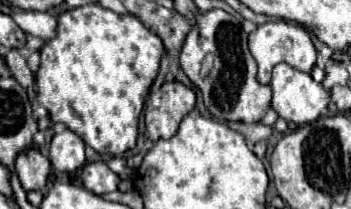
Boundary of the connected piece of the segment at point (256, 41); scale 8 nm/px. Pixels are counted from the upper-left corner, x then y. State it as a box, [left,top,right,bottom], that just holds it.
[248,20,316,84]

